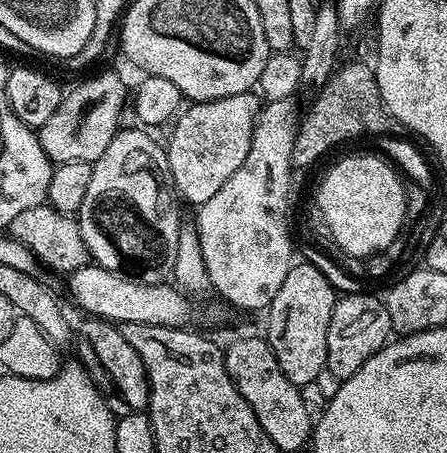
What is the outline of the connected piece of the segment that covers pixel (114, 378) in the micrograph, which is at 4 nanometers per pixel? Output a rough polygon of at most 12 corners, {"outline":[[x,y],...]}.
{"outline":[[80,327],[80,364],[114,416],[149,406],[146,368],[120,328]]}

